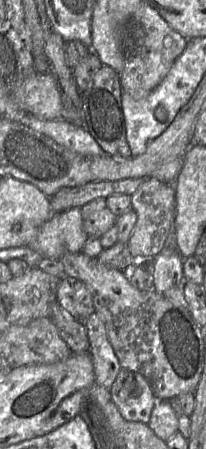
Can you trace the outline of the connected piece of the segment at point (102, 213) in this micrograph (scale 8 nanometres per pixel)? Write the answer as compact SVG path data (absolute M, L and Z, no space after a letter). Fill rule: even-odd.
M99 197L81 207L83 228L88 236L101 237L116 222L117 216L112 213L106 199Z

